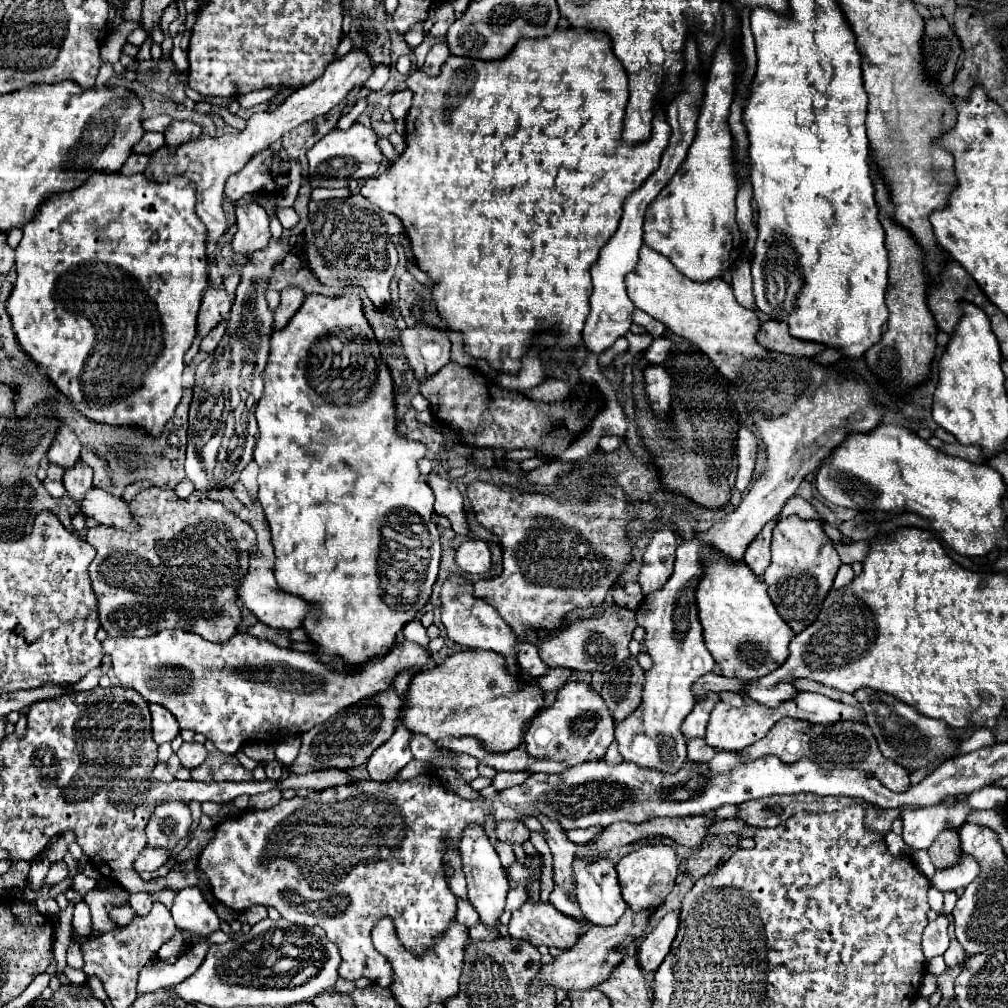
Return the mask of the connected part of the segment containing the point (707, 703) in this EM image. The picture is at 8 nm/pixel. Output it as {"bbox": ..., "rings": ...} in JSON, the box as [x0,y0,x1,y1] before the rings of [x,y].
{"bbox":[682,692,720,740],"rings":[[[708,692],[704,700],[698,700],[694,710],[688,714],[688,718],[682,724],[682,732],[686,734],[686,740],[690,738],[698,738],[704,736],[706,732],[706,722],[710,718],[710,710],[720,702],[720,694],[718,692]]]}

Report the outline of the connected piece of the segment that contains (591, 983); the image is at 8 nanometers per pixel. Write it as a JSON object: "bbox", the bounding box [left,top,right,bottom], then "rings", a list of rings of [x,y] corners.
{"bbox":[532,908,654,992],"rings":[[[626,908],[624,916],[614,926],[594,926],[592,924],[588,932],[576,942],[574,948],[562,952],[552,964],[542,966],[538,978],[534,980],[532,992],[544,984],[550,984],[562,990],[586,990],[586,988],[594,988],[600,982],[608,980],[612,972],[618,968],[618,964],[622,962],[622,958],[626,956],[626,950],[644,934],[652,914],[654,910],[648,910],[648,912],[644,910],[642,914],[634,914],[630,908]]]}

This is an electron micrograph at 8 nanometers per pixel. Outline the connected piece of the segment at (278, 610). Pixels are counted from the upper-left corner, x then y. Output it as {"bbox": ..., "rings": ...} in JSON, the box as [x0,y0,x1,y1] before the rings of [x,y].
{"bbox":[238,554,312,630],"rings":[[[258,554],[258,556],[250,562],[250,570],[248,570],[246,578],[242,578],[238,596],[242,598],[244,606],[250,608],[250,610],[256,614],[256,618],[258,618],[260,622],[268,624],[270,628],[296,630],[296,628],[302,626],[306,614],[312,610],[312,604],[310,604],[310,602],[306,602],[306,600],[302,600],[300,596],[288,594],[288,592],[284,592],[284,590],[278,588],[272,570],[268,570],[268,564],[262,560],[262,554]]]}

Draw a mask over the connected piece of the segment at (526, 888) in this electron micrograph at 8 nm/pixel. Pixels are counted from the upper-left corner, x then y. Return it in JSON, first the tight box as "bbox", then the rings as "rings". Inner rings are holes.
{"bbox":[500,854,544,934],"rings":[[[526,854],[526,864],[514,860],[510,866],[504,868],[510,886],[506,896],[506,910],[500,916],[504,934],[506,934],[510,914],[530,900],[530,886],[534,882],[534,876],[542,874],[542,862],[544,862],[542,854]]]}

